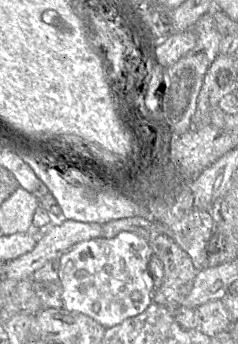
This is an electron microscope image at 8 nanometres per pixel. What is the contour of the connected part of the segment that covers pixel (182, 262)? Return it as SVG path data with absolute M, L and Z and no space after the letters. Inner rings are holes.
M165 234L146 238L154 256L162 263L163 279L153 295L153 303L168 309L182 306L198 274L190 256Z

